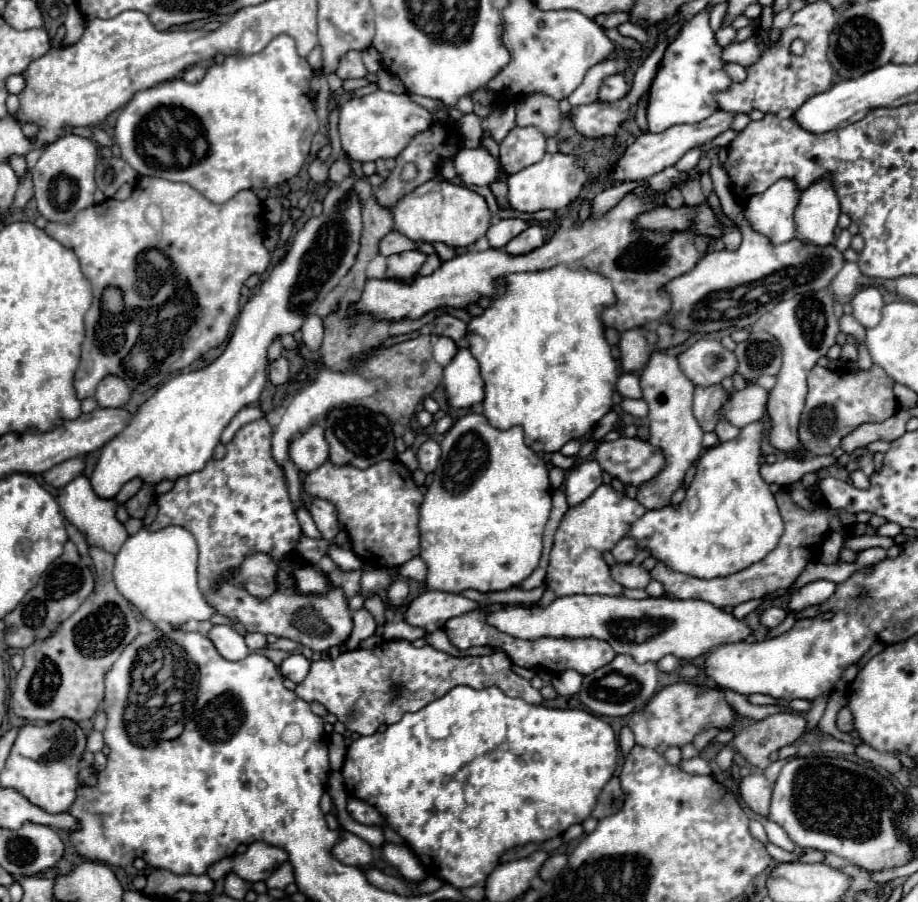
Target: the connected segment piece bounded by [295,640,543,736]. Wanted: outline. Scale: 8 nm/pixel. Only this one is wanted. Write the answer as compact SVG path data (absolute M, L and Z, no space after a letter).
M385 640L381 646L371 648L371 650L357 648L357 650L351 650L351 652L341 652L335 660L317 660L317 662L311 664L311 670L309 670L307 678L301 684L297 684L295 694L299 698L303 698L305 702L323 704L331 714L337 716L339 722L345 724L347 730L357 732L361 736L371 736L371 734L377 732L379 726L383 726L383 724L391 726L391 724L399 722L399 718L403 714L421 710L423 706L431 704L433 700L445 696L455 686L469 686L469 688L475 688L475 690L497 686L507 696L521 698L521 700L525 700L529 704L541 704L541 700L543 700L541 692L535 690L529 684L529 680L525 680L525 678L521 678L519 674L513 672L509 656L499 648L495 648L493 654L485 654L485 656L463 656L463 658L457 658L457 656L441 652L441 650L437 650L437 648L429 646L429 644L423 646L423 648L415 648L407 640Z

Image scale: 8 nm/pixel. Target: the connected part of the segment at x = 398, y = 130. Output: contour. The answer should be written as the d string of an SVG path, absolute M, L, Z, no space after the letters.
M380 89L363 96L353 98L341 104L339 110L339 136L343 152L349 160L357 162L375 162L379 158L397 158L415 134L421 134L433 124L433 116L410 99L408 93L395 94Z

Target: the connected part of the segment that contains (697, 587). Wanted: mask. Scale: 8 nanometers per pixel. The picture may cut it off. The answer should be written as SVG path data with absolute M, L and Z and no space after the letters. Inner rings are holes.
M787 490L777 492L775 498L777 498L777 504L779 504L783 522L785 522L785 532L783 532L777 548L773 552L769 552L761 562L757 562L757 564L753 564L753 566L749 566L749 568L745 568L737 574L731 574L731 576L725 576L725 578L713 578L713 580L699 580L699 578L691 578L691 576L685 576L685 574L679 574L679 572L671 572L661 562L657 562L657 566L651 570L651 578L661 582L665 592L673 594L675 598L681 598L681 600L683 598L697 598L697 600L705 600L705 602L709 602L717 608L737 606L737 604L753 600L753 598L763 598L765 594L771 594L775 590L787 590L795 582L795 578L803 572L803 568L811 560L815 560L813 554L817 554L819 548L823 546L825 538L821 538L821 536L829 534L829 526L827 526L829 514L831 512L837 514L845 526L851 526L855 522L855 516L831 510L823 502L821 502L819 510L805 512L789 500Z

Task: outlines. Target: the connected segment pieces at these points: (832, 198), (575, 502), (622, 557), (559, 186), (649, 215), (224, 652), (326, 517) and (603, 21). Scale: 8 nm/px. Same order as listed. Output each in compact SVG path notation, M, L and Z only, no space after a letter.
M829 178L811 184L801 194L795 210L795 238L801 242L815 242L815 246L833 244L839 214L839 200Z
M587 460L575 468L571 468L567 480L565 480L565 492L569 506L579 506L583 500L587 500L601 484L603 472L601 466L595 460Z
M621 538L621 540L615 544L615 548L611 550L611 554L613 554L613 558L615 558L617 564L627 564L627 562L631 562L631 560L635 558L635 554L637 554L635 540L633 540L633 538Z
M545 154L541 162L513 174L507 178L507 200L509 206L515 212L525 212L525 214L535 214L539 210L551 208L551 210L561 210L569 202L573 202L579 194L579 190L585 184L585 172L577 166L577 160L567 154Z
M661 206L657 210L637 214L635 226L643 228L643 230L673 230L673 232L687 230L691 216L693 216L691 206L681 206L681 208Z
M213 626L207 634L219 654L227 660L243 660L247 656L247 644L241 634L237 634L231 626Z
M313 498L313 504L311 504L311 514L313 514L313 520L319 528L319 532L323 534L325 540L333 540L333 536L337 534L337 510L331 502L327 500L321 500L321 498Z
M615 12L615 14L607 14L607 16L597 18L597 22L599 22L599 26L603 26L603 28L617 28L617 26L621 26L623 22L629 22L629 14L625 14L625 12Z

